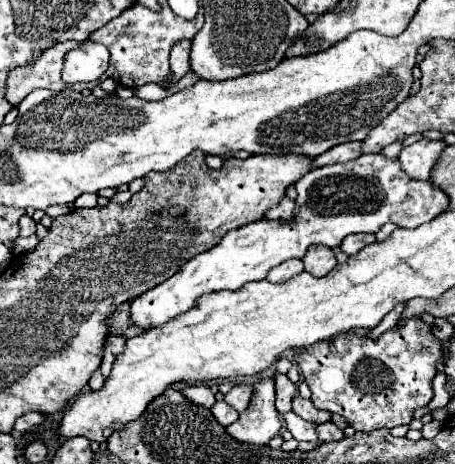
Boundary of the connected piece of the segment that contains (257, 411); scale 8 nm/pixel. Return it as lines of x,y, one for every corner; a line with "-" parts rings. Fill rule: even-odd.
262,380
254,384
254,396
250,400
250,406
246,412
240,414
240,418
226,426
226,432
246,444
266,446
274,436
280,434
284,422
278,410
274,408
274,380

